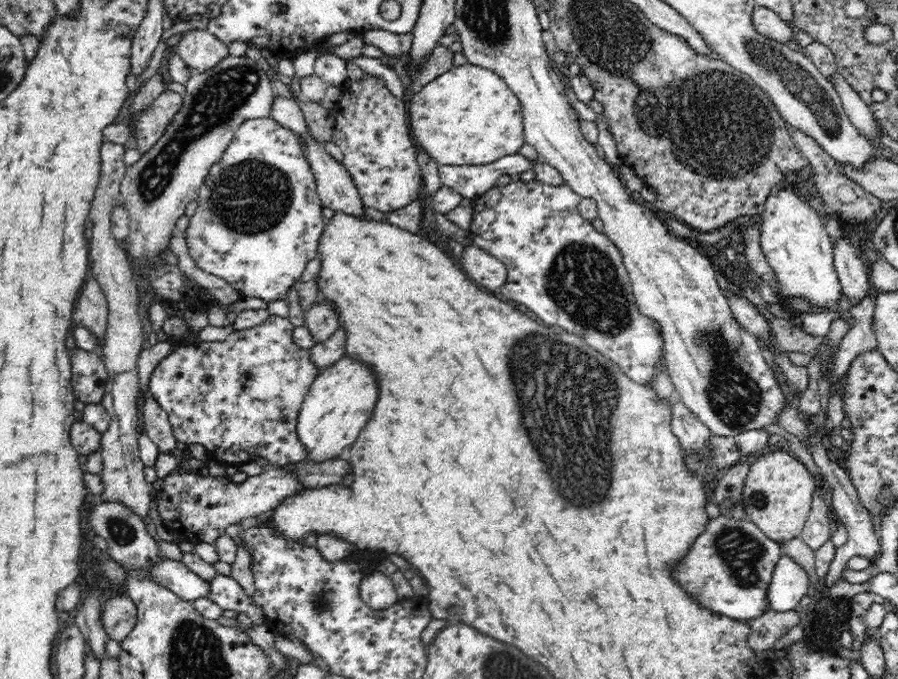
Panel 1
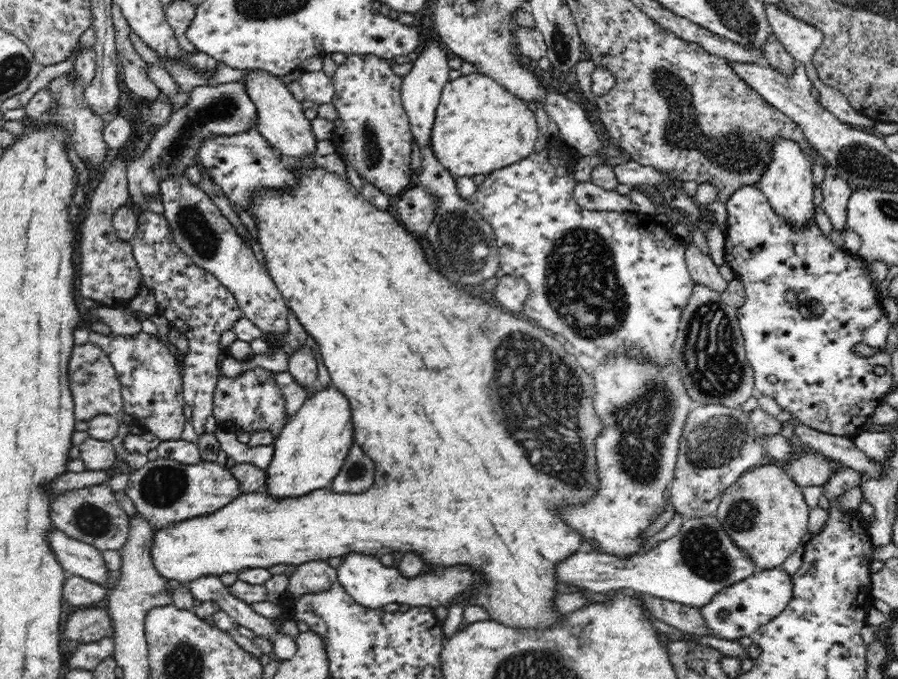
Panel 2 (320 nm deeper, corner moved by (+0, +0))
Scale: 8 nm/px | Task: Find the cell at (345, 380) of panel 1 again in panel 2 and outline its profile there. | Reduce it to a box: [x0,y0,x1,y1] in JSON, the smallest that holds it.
[264,386,354,502]

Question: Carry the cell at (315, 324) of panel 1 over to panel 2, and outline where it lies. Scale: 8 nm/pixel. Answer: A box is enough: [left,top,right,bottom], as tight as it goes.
[287,347,320,399]

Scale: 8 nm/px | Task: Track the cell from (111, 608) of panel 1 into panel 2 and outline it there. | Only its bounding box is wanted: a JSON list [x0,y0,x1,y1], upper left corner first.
[63,607,113,643]

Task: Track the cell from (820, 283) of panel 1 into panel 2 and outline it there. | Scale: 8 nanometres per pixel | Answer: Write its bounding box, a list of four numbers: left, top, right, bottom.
[756,136,815,224]

